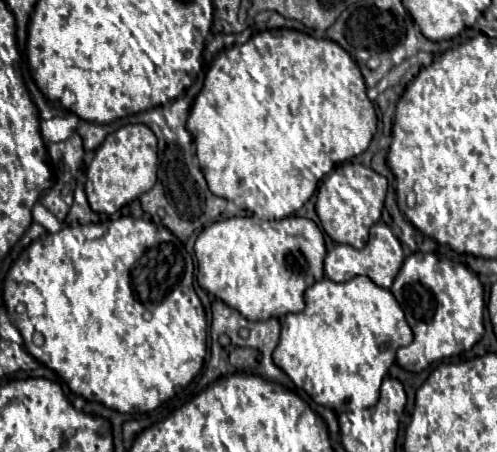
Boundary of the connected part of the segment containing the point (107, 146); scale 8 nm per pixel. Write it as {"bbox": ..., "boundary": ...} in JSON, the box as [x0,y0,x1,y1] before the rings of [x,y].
{"bbox":[86,124,156,214],"boundary":[[[128,124],[108,134],[94,152],[94,160],[86,170],[86,198],[94,212],[114,214],[124,204],[136,200],[156,184],[156,136],[144,124]]]}

